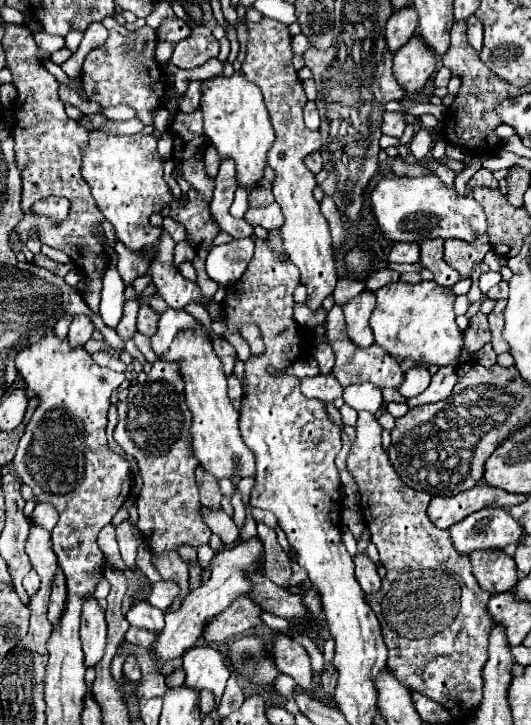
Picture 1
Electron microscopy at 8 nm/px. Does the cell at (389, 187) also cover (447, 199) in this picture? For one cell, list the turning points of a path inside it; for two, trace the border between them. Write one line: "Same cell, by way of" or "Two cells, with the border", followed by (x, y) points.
Same cell, by way of (418, 196)

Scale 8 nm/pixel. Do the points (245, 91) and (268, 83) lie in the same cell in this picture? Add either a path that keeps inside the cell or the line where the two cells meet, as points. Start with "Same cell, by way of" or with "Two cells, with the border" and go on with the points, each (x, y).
Two cells, with the border (241, 71), (244, 73), (245, 79), (256, 84), (264, 95), (265, 105), (274, 127), (275, 142), (268, 152), (268, 166)

